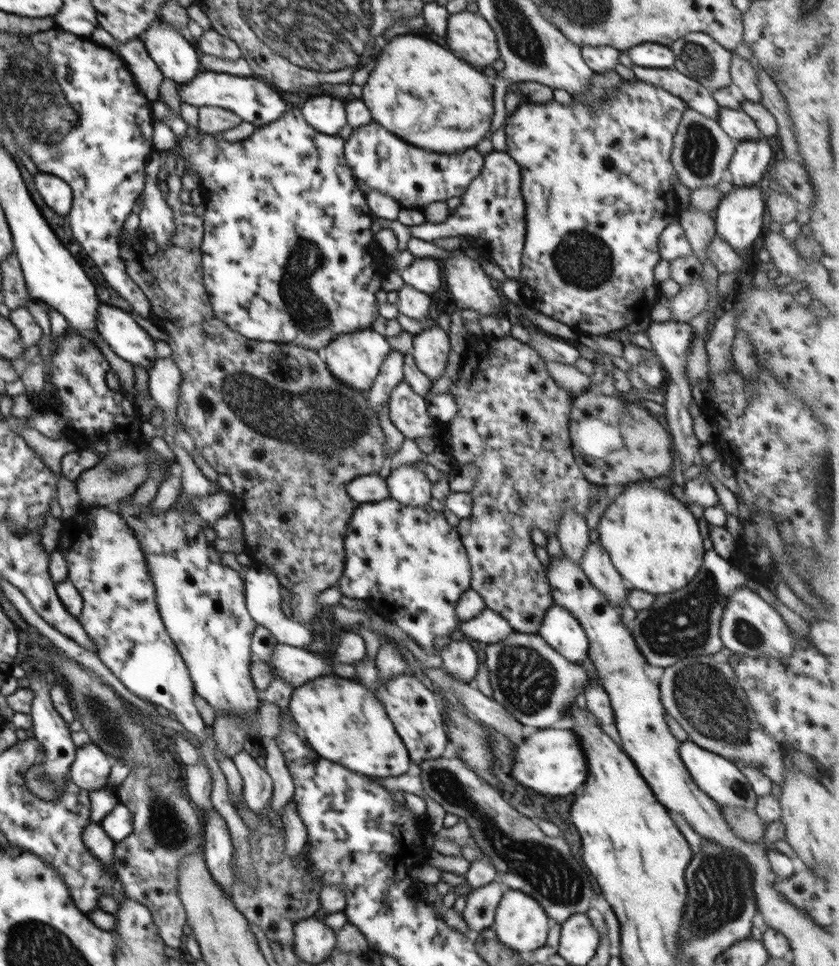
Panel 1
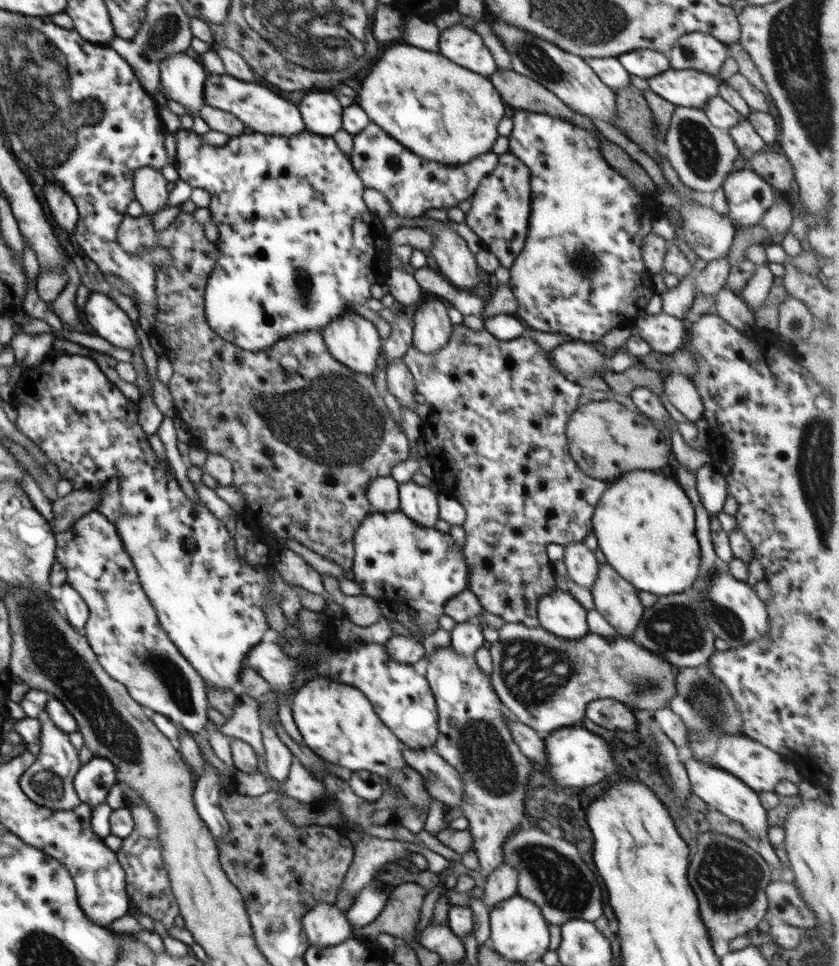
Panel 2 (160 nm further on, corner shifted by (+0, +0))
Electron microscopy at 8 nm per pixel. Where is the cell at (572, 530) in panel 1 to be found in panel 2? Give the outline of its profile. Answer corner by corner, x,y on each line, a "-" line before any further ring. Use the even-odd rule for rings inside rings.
583,542
567,544
564,549
564,564
567,574
576,584
589,591
594,586
599,573
599,563
594,553

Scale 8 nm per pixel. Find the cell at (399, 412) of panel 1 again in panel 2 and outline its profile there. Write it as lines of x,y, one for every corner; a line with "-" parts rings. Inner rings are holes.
403,360
388,364
386,370
387,387
397,400
409,409
415,410
414,403
418,403
419,397
414,397
417,392
413,375
409,372

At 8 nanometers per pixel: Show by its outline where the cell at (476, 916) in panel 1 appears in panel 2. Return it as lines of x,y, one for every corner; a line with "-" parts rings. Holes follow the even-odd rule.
504,861
488,876
484,885
484,898
480,900
490,909
501,900
518,894
518,871

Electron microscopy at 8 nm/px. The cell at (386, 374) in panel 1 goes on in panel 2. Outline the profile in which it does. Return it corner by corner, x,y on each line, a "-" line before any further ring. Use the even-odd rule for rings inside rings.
404,313
395,316
391,323
391,333
382,340
382,348
386,353
387,364
403,360
406,351
413,345
413,327

